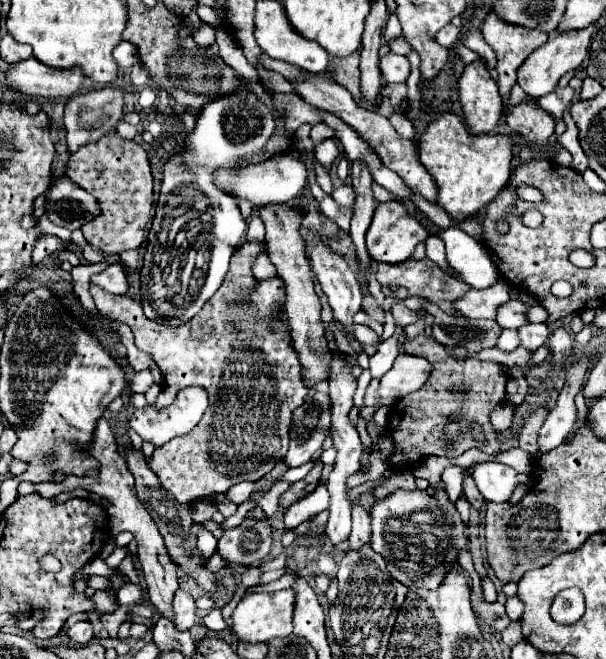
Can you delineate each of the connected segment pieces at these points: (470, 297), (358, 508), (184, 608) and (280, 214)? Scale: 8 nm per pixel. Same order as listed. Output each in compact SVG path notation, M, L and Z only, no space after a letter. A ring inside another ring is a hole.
M497 282L491 288L469 290L461 300L455 302L455 308L467 318L497 320L497 308L509 300L511 292L505 290L503 282Z
M353 500L351 502L353 506L353 530L349 534L349 542L351 542L351 548L357 550L361 548L363 544L369 542L371 538L371 526L369 526L369 514L367 510L359 504L359 500Z
M181 588L175 592L173 610L175 610L175 620L173 622L175 622L175 628L179 632L185 632L195 624L195 600Z
M267 204L259 208L259 218L263 220L267 228L267 252L269 260L275 264L279 278L285 282L285 292L287 292L287 302L285 302L285 316L291 328L293 344L295 350L299 352L299 360L303 364L303 378L309 388L313 388L317 382L329 378L329 362L331 362L331 352L325 340L325 330L321 324L321 302L315 294L315 286L311 280L311 266L305 254L305 242L303 236L299 234L301 228L301 218L303 212L295 206L287 204Z

